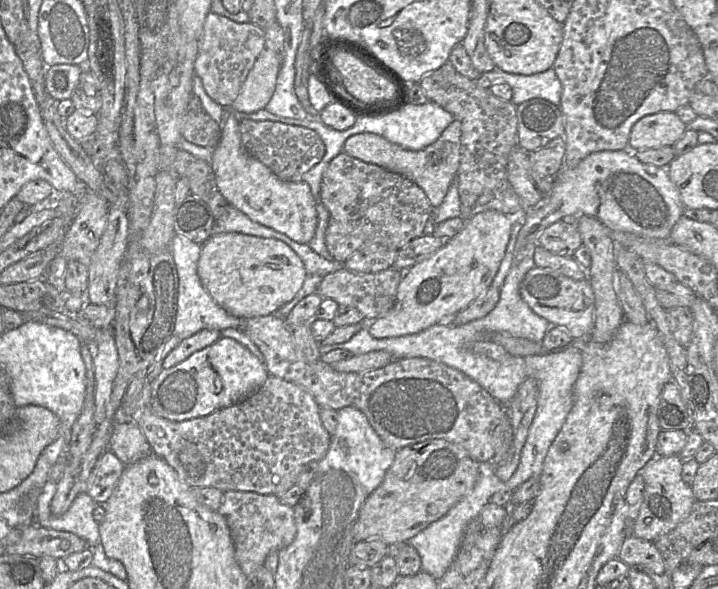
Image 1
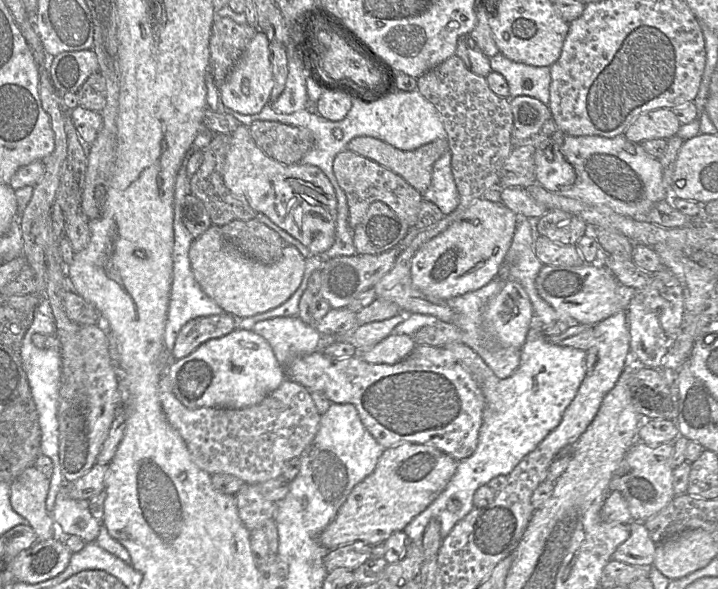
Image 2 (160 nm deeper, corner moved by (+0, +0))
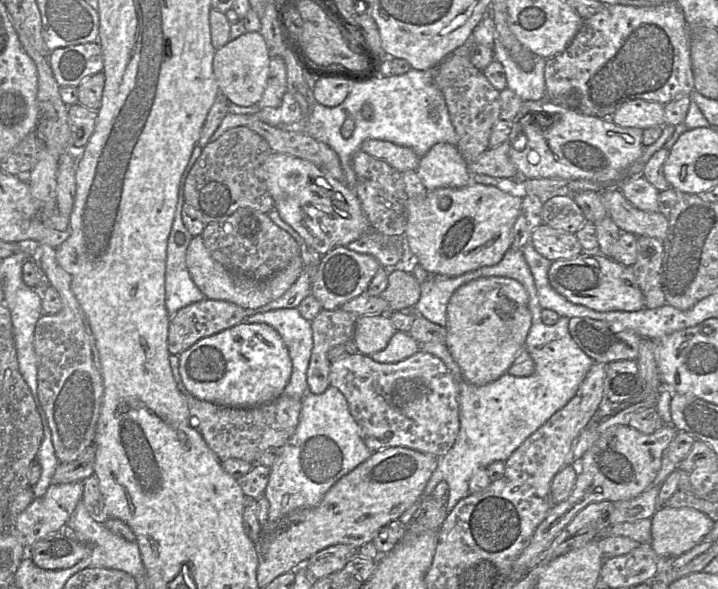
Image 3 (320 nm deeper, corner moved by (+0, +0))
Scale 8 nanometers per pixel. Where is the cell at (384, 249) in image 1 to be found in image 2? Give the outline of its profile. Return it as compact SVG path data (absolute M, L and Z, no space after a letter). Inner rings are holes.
M384 202L372 203L361 221L354 229L356 253L380 254L386 252L406 236L410 229L408 223Z

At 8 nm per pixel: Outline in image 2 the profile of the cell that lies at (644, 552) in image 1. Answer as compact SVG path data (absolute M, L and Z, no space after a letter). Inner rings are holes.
M640 521L629 523L630 534L612 555L613 559L631 565L652 565L656 544L652 541L646 526Z

